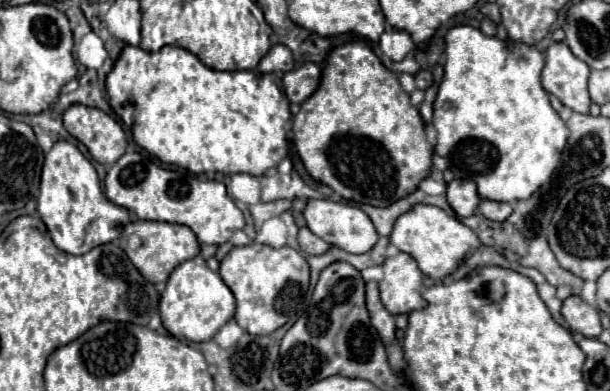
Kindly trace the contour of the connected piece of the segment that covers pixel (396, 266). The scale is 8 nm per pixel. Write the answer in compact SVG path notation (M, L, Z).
M398 253L382 263L384 279L380 283L380 297L392 315L424 309L422 273L408 253Z

